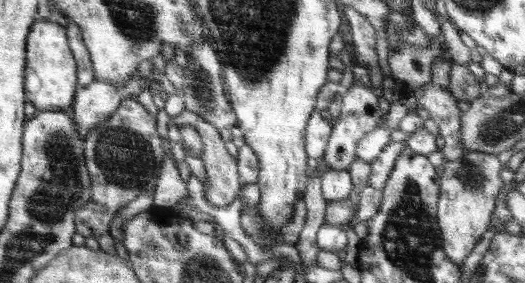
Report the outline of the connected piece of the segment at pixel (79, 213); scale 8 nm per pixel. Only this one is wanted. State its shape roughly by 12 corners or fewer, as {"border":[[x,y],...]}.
{"border":[[129,98],[87,132],[85,238],[154,195],[168,149]]}

